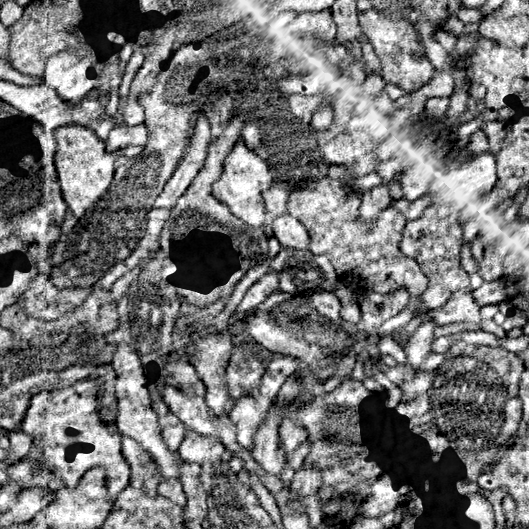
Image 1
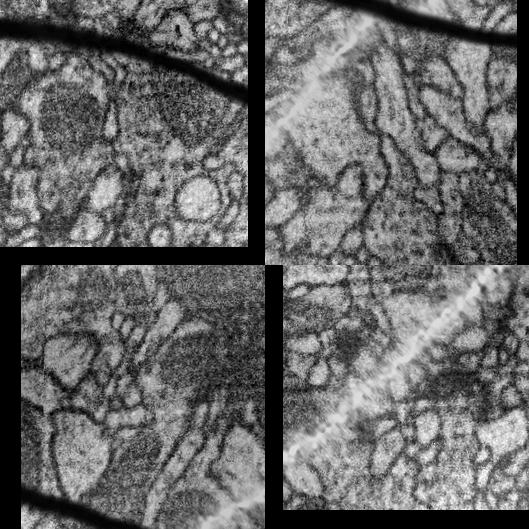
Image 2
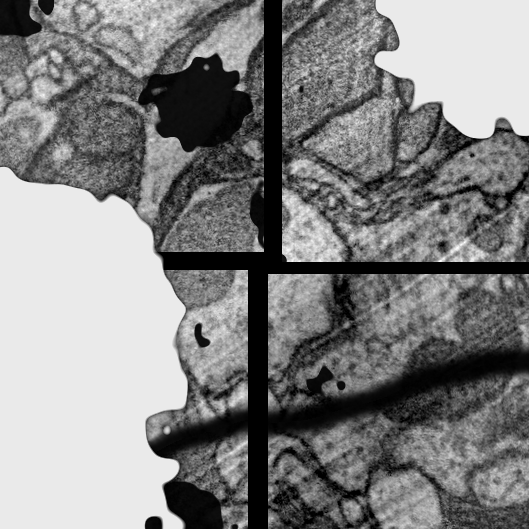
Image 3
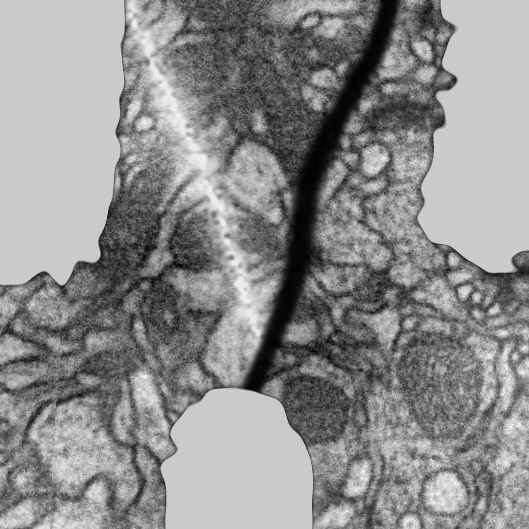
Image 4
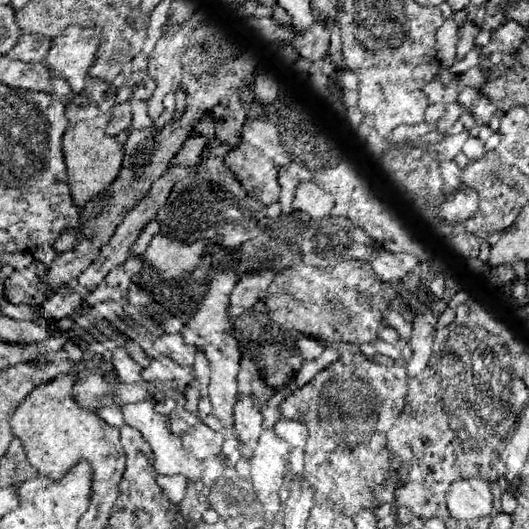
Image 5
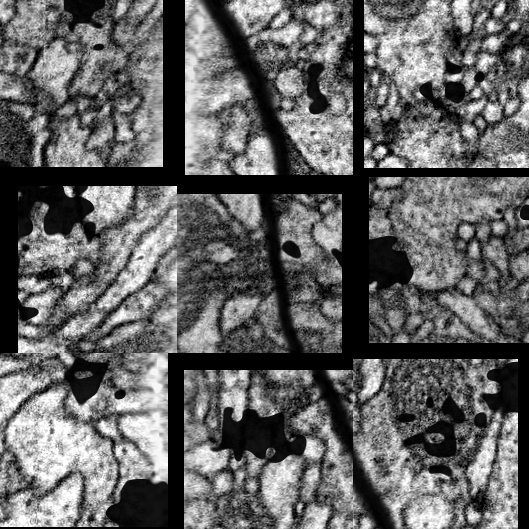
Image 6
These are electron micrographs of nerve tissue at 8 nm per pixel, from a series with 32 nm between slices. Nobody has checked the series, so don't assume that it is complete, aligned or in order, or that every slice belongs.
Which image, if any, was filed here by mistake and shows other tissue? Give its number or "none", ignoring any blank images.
3

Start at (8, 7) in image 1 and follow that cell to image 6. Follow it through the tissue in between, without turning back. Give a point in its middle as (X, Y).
(5, 12)

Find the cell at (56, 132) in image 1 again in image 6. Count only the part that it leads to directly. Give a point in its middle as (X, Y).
(106, 195)

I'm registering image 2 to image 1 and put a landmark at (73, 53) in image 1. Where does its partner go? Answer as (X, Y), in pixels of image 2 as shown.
(72, 333)

